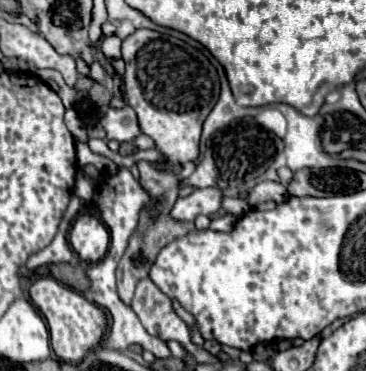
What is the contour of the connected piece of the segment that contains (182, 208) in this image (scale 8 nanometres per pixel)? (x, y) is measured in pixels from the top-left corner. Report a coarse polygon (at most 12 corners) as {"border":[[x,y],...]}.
{"border":[[220,187],[196,189],[176,201],[172,217],[194,221],[222,207]]}

